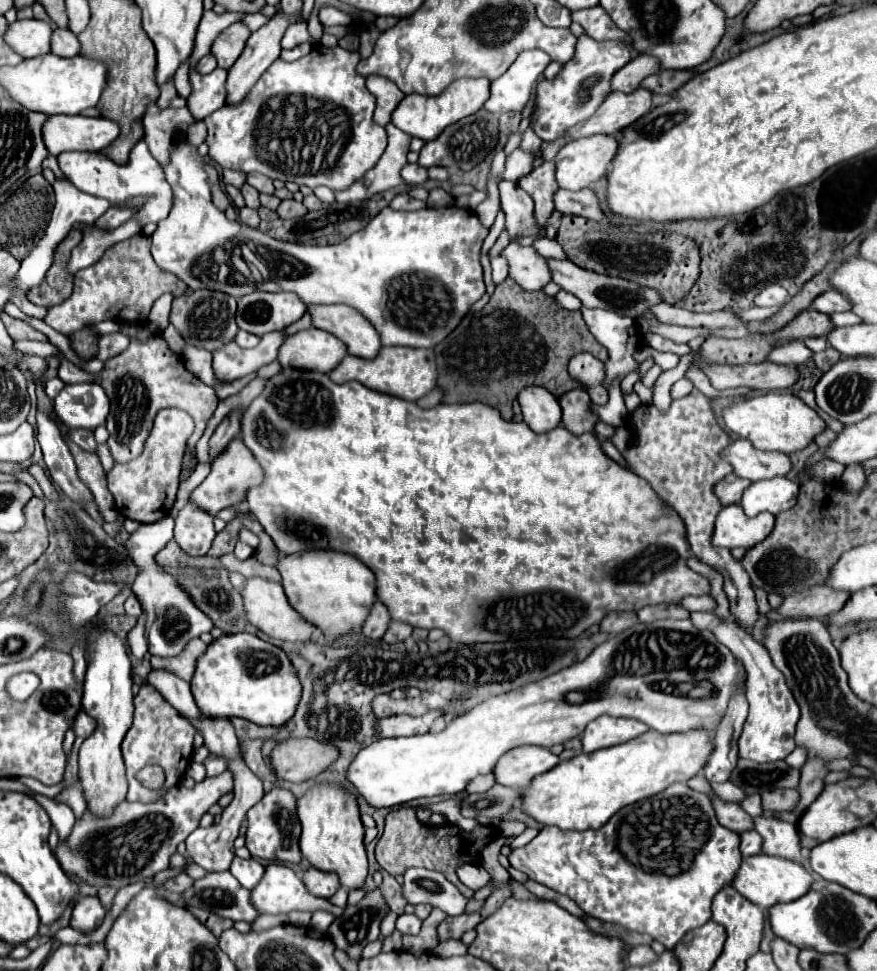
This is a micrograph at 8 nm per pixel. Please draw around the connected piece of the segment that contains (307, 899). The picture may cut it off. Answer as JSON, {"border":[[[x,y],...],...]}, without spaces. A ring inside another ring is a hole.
{"border":[[[269,863],[261,883],[251,891],[251,901],[259,913],[291,913],[291,911],[317,911],[327,909],[341,915],[339,907],[333,907],[327,899],[315,897],[307,891],[297,873],[281,863]]]}

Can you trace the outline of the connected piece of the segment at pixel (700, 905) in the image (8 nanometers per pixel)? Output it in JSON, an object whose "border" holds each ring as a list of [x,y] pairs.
{"border":[[[673,783],[649,799],[627,805],[597,831],[559,831],[557,827],[543,827],[531,843],[509,855],[515,869],[571,897],[587,915],[635,933],[647,933],[667,949],[673,949],[687,931],[711,919],[711,901],[723,885],[731,883],[741,859],[739,833],[719,825],[711,799],[685,783]]]}

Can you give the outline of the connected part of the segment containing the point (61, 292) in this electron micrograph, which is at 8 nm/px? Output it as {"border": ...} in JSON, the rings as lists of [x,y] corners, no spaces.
{"border":[[[69,231],[65,241],[57,247],[57,259],[53,261],[53,267],[49,269],[41,287],[35,287],[29,291],[29,295],[27,295],[29,301],[33,301],[37,305],[57,305],[71,295],[73,275],[65,273],[65,265],[69,261],[71,249],[77,243],[81,243],[81,239],[83,239],[81,231]]]}

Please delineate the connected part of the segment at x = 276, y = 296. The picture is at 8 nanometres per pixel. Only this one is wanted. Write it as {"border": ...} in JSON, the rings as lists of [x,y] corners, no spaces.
{"border":[[[253,291],[239,299],[237,325],[239,329],[261,337],[269,331],[289,327],[299,321],[305,311],[307,307],[297,293]]]}

